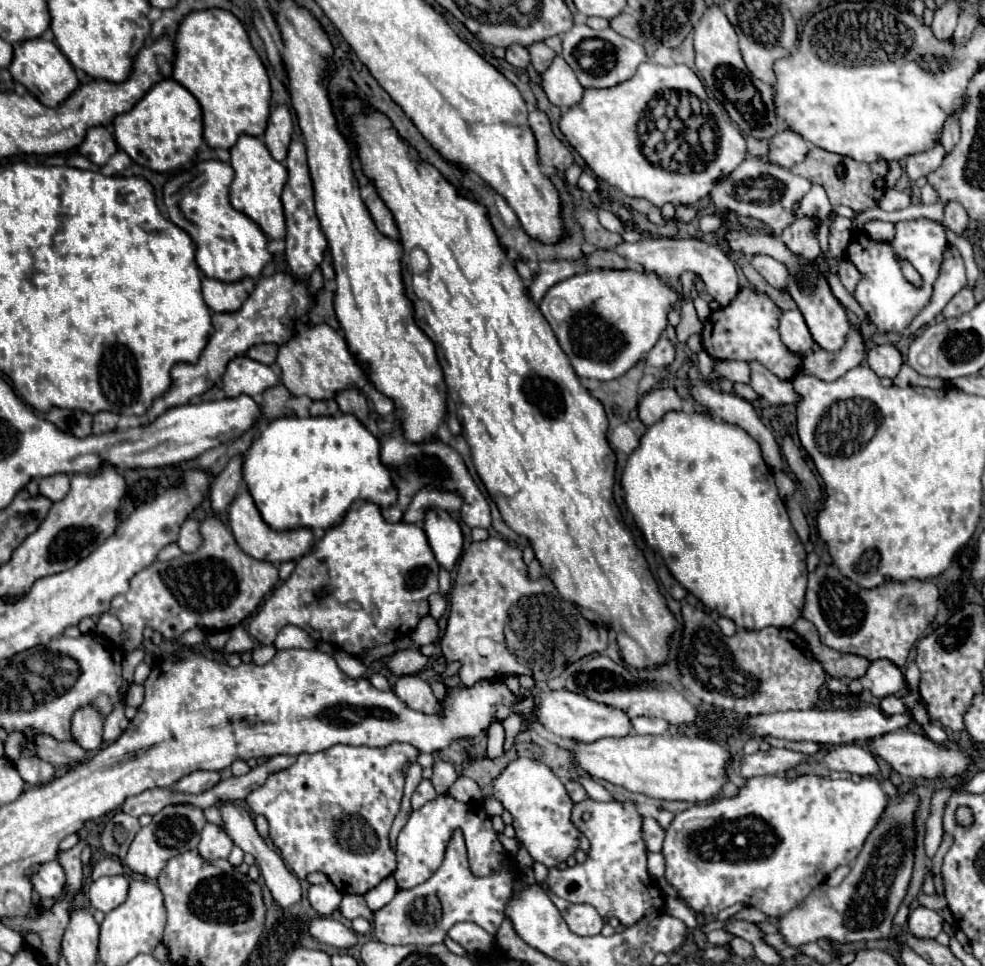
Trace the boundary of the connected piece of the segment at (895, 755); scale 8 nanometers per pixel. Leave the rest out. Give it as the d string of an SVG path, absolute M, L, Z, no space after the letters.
M895 731L895 733L885 733L881 737L875 737L871 741L867 741L867 749L885 759L899 775L903 777L951 777L951 775L959 775L967 771L969 759L961 753L961 751L953 751L953 749L945 749L937 743L933 743L931 739L927 739L921 733L913 733L913 731Z

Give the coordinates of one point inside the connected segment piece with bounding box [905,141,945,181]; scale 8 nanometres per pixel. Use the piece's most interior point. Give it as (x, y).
(918, 165)

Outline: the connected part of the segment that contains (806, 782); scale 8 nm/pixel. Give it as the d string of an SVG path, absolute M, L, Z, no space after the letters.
M779 775L749 777L745 781L745 785L739 787L739 793L735 797L717 797L709 803L697 803L697 805L689 807L687 811L681 811L675 815L671 827L667 829L665 843L663 843L663 855L665 855L665 867L667 867L665 877L679 891L679 897L685 903L689 903L697 913L703 913L705 917L715 917L719 911L723 911L725 907L731 907L735 903L747 903L749 907L755 907L769 917L781 917L781 915L789 913L793 907L801 907L801 903L805 901L809 891L823 885L831 871L835 871L841 865L851 865L855 861L855 857L859 855L859 851L863 847L863 841L867 839L869 831L879 821L885 805L887 805L887 795L879 787L877 779L873 779L873 777L863 777L859 783L855 783L851 779L831 779L831 777L817 777L817 775L799 775L795 779L779 777Z

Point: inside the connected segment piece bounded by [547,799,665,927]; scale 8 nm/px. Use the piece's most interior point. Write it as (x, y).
(614, 879)

